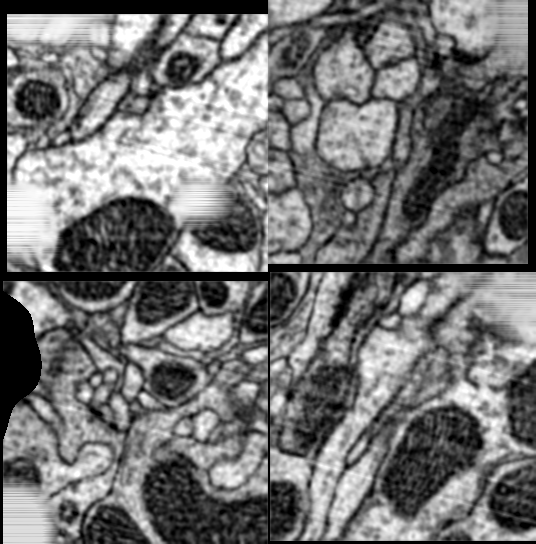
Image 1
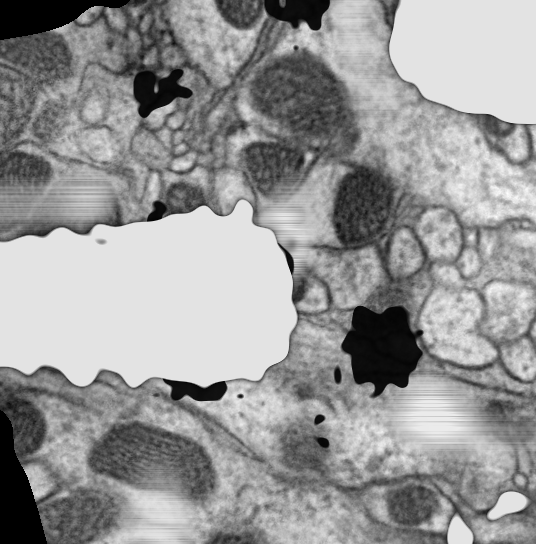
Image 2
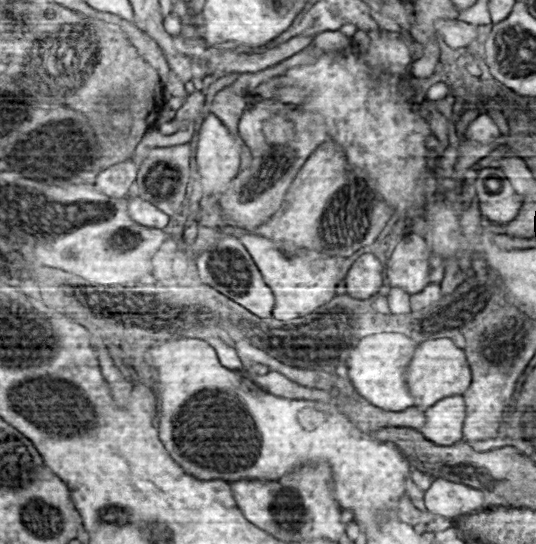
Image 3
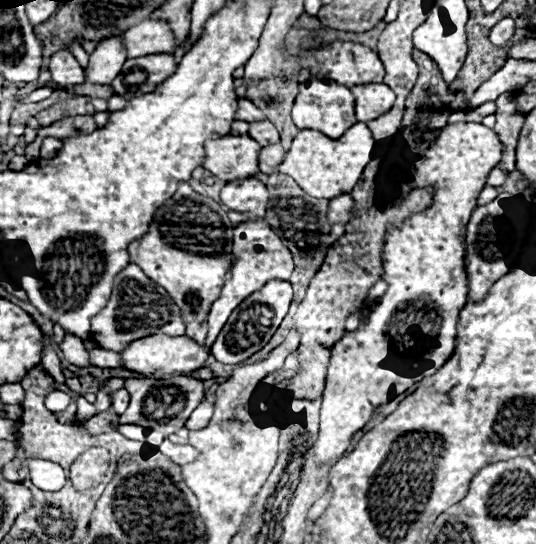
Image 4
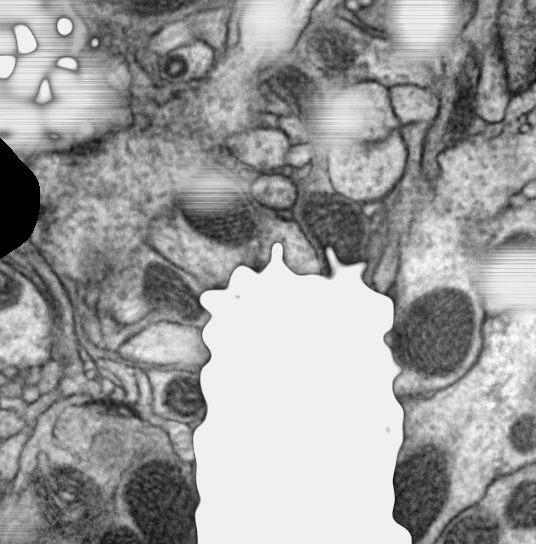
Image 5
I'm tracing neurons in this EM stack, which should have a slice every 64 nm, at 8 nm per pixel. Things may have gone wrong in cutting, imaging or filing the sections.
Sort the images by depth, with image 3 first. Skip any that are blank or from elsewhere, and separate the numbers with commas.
3, 5, 4, 2, 1

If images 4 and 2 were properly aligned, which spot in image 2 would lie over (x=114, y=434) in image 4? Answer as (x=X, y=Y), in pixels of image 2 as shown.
(x=147, y=164)

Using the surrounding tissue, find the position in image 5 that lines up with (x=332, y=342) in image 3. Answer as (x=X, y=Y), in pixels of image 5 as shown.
(x=340, y=221)

